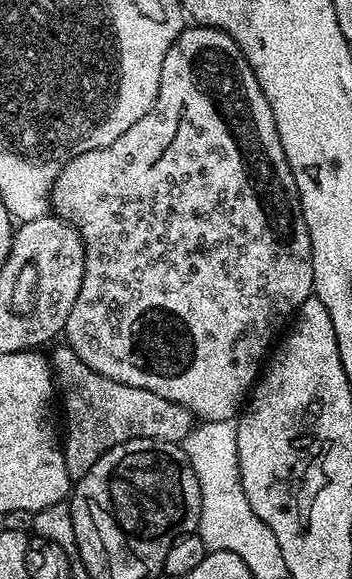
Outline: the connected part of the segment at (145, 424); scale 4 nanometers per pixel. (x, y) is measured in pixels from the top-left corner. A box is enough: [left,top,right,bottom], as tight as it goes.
[48,346,195,481]

